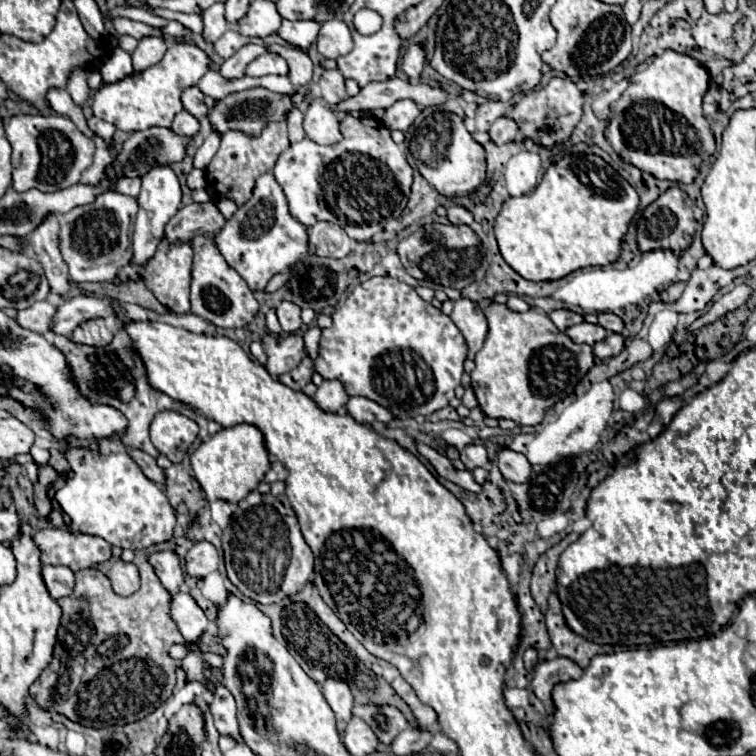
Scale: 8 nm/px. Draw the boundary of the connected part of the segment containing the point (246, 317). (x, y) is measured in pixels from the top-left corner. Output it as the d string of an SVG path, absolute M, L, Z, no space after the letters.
M197 236L191 240L195 250L193 282L191 282L191 312L205 318L219 328L243 328L253 322L259 302L249 290L247 282L225 262L221 252L213 246L211 236Z

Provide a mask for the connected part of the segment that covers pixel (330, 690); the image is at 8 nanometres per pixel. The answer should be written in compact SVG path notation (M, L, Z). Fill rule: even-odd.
M327 678L321 684L323 696L327 700L327 704L333 708L335 716L337 716L337 730L343 736L345 734L345 726L351 720L351 708L353 708L353 694L349 690L349 686L343 680L337 678Z

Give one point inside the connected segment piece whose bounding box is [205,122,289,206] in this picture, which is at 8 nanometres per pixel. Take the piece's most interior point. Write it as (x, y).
(240, 160)

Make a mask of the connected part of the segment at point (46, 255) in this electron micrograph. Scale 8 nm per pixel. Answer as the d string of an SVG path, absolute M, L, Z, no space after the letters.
M53 214L53 218L45 218L45 222L33 234L29 234L27 240L35 252L35 258L41 262L45 270L51 292L65 296L71 288L71 280L69 280L67 264L63 262L61 252L59 252L57 216Z

